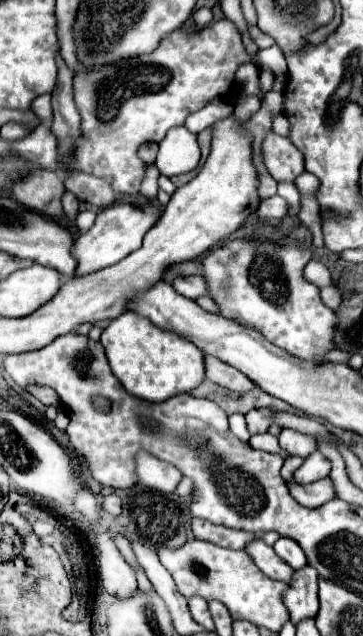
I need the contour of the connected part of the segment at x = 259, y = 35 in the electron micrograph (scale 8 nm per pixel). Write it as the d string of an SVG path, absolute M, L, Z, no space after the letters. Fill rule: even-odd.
M248 26L248 30L250 30L250 38L258 44L258 48L270 48L270 46L276 44L268 34L260 32L256 26Z

